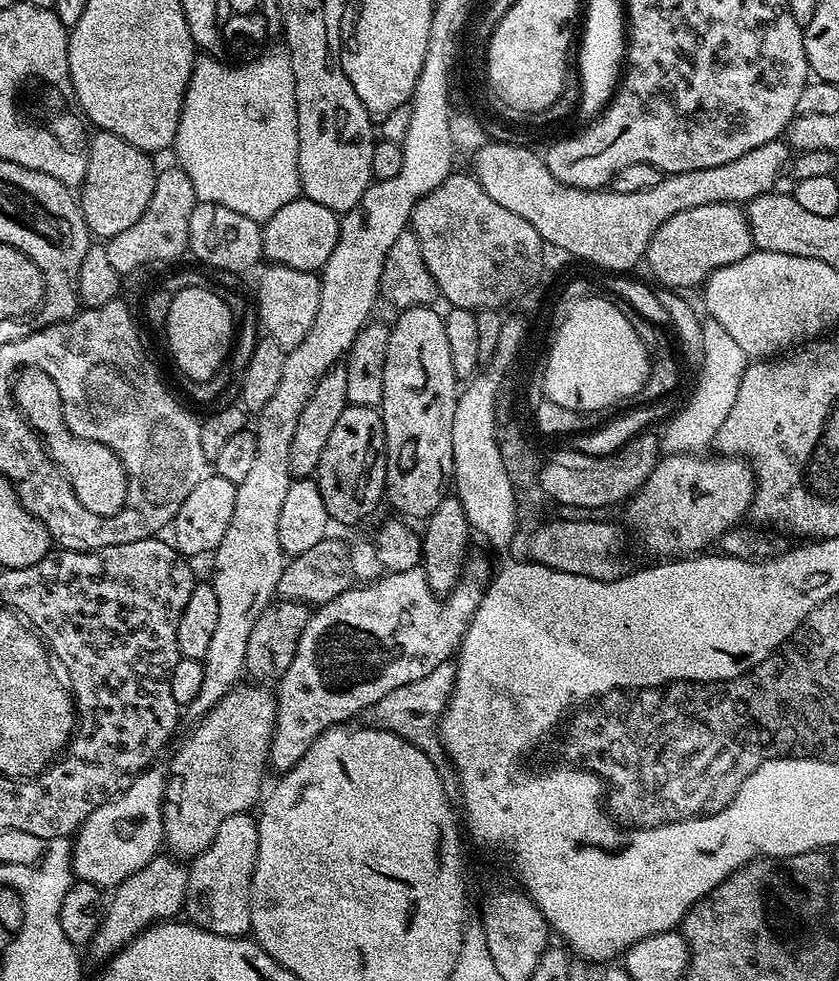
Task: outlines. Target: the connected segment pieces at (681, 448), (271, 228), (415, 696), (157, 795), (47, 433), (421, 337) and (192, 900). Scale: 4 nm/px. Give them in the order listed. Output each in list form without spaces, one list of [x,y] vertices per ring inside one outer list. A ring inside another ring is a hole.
[[[711,318],[703,321],[705,325],[704,345],[707,352],[707,364],[704,365],[704,377],[700,384],[700,392],[696,392],[695,400],[689,405],[688,411],[679,418],[674,418],[675,424],[668,430],[666,446],[663,451],[674,456],[700,454],[704,448],[715,441],[718,426],[726,422],[726,414],[730,414],[730,406],[734,406],[734,398],[738,398],[738,386],[742,382],[742,374],[748,367],[749,357],[744,355],[742,346],[718,326]]]
[[[297,198],[286,202],[278,214],[263,221],[262,234],[263,259],[273,264],[290,266],[294,270],[319,273],[324,264],[334,254],[334,246],[340,237],[341,217],[326,206],[307,198]]]
[[[449,662],[438,666],[438,670],[430,670],[426,678],[418,678],[418,682],[410,682],[406,686],[398,686],[398,690],[390,690],[386,698],[382,698],[366,713],[367,723],[374,728],[386,728],[398,734],[403,740],[409,740],[426,753],[431,760],[439,761],[444,756],[444,746],[440,742],[438,725],[444,707],[452,697],[452,687],[456,685],[456,666]]]
[[[163,767],[147,768],[142,774],[130,782],[126,791],[121,792],[114,800],[108,800],[75,833],[72,845],[72,871],[76,880],[85,880],[101,890],[111,890],[130,878],[130,874],[144,869],[161,851],[164,839],[164,786],[166,772]]]
[[[36,367],[21,368],[13,380],[12,395],[25,419],[37,431],[49,456],[63,470],[75,497],[92,514],[113,516],[123,508],[128,489],[125,468],[116,454],[104,443],[78,438],[66,424],[61,394],[46,371]]]
[[[425,306],[422,308],[406,308],[403,309],[399,313],[400,316],[396,320],[396,325],[393,323],[390,328],[390,342],[386,346],[386,366],[384,367],[384,373],[382,374],[382,402],[379,406],[379,414],[382,418],[382,422],[384,423],[384,491],[386,493],[386,500],[387,503],[392,503],[394,507],[397,508],[399,515],[404,518],[413,518],[412,516],[421,516],[421,518],[427,518],[431,516],[434,510],[438,510],[438,506],[441,502],[444,501],[445,496],[449,495],[450,492],[450,485],[453,483],[453,467],[452,467],[452,452],[451,452],[451,423],[454,421],[454,412],[455,412],[455,404],[458,395],[458,381],[456,379],[456,375],[454,374],[454,366],[450,362],[450,345],[448,339],[446,339],[446,326],[444,325],[444,317],[438,311],[435,312],[435,307],[432,306]]]
[[[243,812],[230,814],[214,842],[191,861],[184,912],[191,923],[219,936],[247,937],[252,930],[250,922],[250,886],[258,858],[258,826],[255,815]]]

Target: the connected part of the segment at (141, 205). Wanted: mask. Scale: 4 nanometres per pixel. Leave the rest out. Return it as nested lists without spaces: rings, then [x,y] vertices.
[[[99,130],[91,133],[88,141],[88,165],[86,178],[78,189],[80,212],[89,233],[96,238],[111,238],[130,230],[138,218],[150,206],[156,185],[157,165],[152,165],[153,157],[130,146],[126,138]]]

